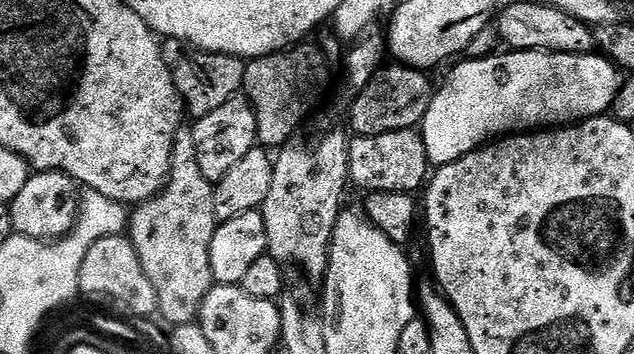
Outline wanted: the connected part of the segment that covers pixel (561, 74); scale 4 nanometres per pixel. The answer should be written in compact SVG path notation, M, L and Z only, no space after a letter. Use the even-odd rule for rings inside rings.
M547 50L504 53L458 61L445 83L436 87L431 108L427 108L419 127L434 167L451 164L499 138L602 117L617 99L618 67L600 53L551 54Z

